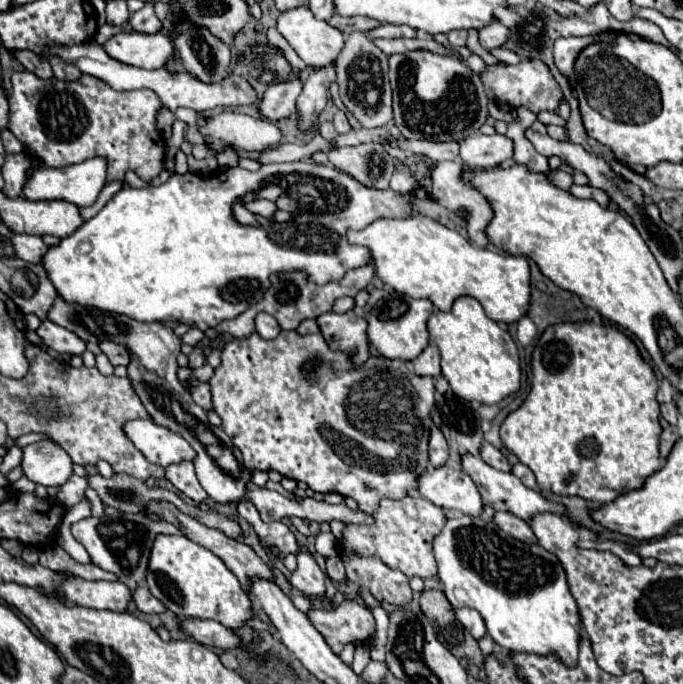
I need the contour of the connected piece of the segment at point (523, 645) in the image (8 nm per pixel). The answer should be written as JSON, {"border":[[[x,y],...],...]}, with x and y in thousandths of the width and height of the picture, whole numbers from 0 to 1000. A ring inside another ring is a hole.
{"border":[[[676,753],[653,762],[647,779],[635,788],[635,811],[653,876],[662,882],[662,887],[697,890],[706,899],[723,940],[750,955],[811,958],[829,975],[843,975],[849,943],[849,893],[835,870],[829,835],[811,808],[791,797],[776,797],[741,782],[723,762]]]}

